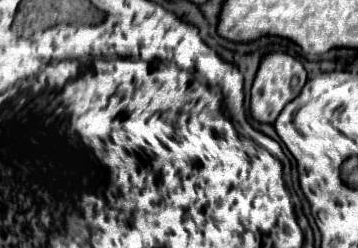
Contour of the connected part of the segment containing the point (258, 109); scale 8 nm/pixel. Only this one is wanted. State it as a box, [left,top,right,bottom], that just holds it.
[251,53,307,125]

